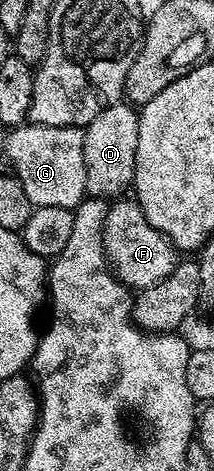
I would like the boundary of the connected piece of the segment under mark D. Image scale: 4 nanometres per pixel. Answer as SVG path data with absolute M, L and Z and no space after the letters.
M122 101L103 109L103 113L99 113L99 117L95 117L95 121L84 128L83 153L87 165L87 192L90 196L117 197L130 190L135 173L135 149L139 145L137 117L138 112L128 102Z

